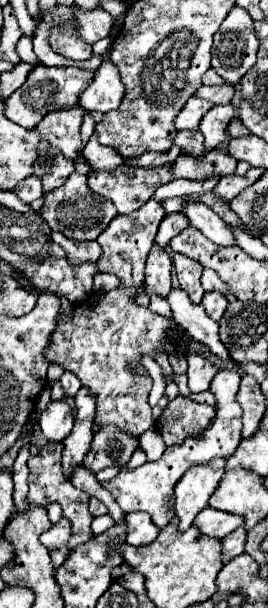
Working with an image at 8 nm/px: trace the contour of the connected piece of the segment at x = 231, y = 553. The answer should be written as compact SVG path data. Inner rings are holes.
M240 527L240 529L232 531L230 535L226 535L226 537L222 539L222 559L224 559L224 561L230 561L230 559L234 559L236 555L244 553L246 535L248 535L246 529Z

